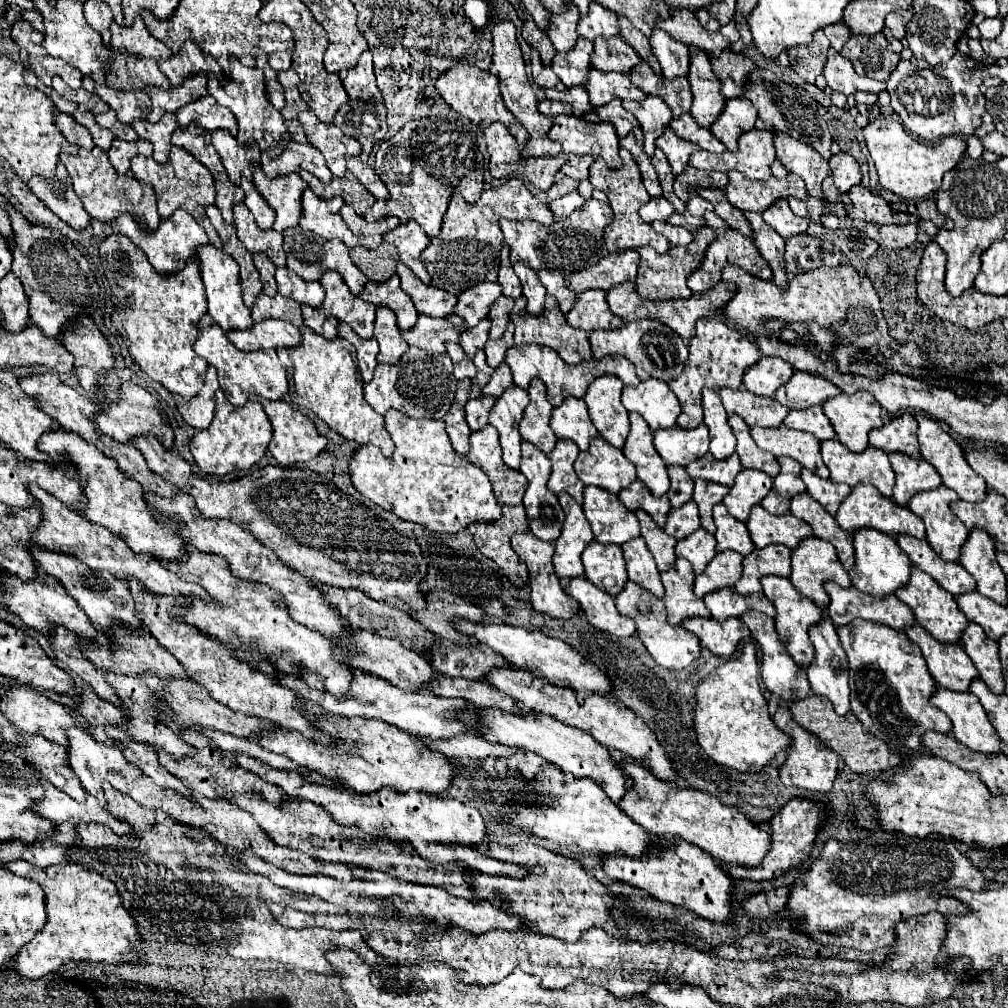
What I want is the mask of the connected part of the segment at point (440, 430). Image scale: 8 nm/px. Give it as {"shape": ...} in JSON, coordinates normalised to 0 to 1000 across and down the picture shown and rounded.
{"shape":[[[385,407],[381,417],[393,440],[391,452],[381,454],[371,442],[357,442],[347,456],[347,476],[359,492],[427,528],[452,530],[470,518],[490,518],[496,514],[496,502],[484,472],[464,458],[462,452],[450,448],[440,419],[413,417],[395,407]]]}

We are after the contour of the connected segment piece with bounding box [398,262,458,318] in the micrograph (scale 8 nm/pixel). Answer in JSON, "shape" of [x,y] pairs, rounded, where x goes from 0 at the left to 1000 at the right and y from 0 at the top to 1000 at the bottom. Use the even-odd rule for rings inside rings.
{"shape":[[[395,262],[395,274],[399,278],[399,288],[407,292],[413,308],[417,312],[423,312],[427,315],[442,315],[448,312],[454,296],[448,292],[442,292],[440,288],[433,284],[421,282],[415,274],[409,272],[409,268],[403,268],[403,262]]]}

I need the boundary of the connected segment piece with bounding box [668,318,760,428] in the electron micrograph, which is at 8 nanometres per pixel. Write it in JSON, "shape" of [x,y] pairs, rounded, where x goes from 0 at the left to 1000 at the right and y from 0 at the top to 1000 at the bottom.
{"shape":[[[698,315],[690,319],[690,333],[683,341],[683,357],[679,369],[663,383],[673,393],[677,411],[673,413],[675,425],[690,425],[696,421],[696,387],[698,385],[734,385],[738,369],[754,357],[754,349],[742,331],[724,325],[720,319],[710,315]]]}

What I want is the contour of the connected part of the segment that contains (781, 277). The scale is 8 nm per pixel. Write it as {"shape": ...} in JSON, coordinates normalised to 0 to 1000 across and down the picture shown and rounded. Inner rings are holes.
{"shape":[[[738,210],[738,214],[742,216],[742,220],[746,222],[748,228],[748,240],[750,246],[754,248],[756,256],[764,262],[766,270],[768,270],[768,282],[774,286],[782,284],[782,274],[780,268],[776,266],[776,252],[778,252],[778,236],[772,234],[772,230],[764,224],[760,224],[760,220],[756,220],[754,212],[748,210]]]}

